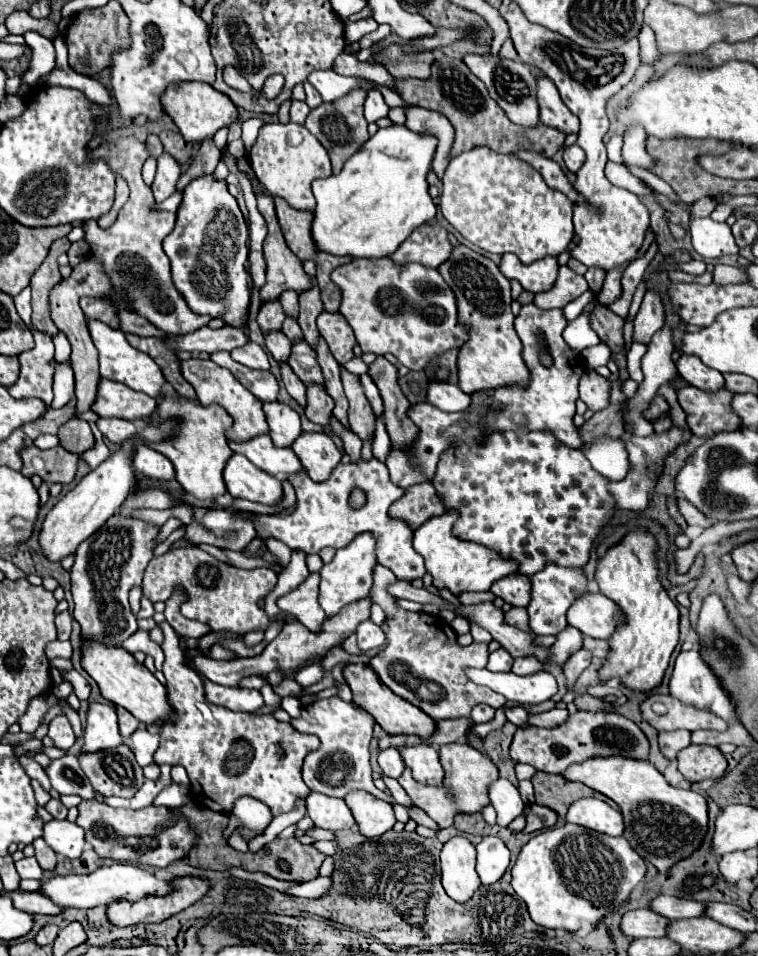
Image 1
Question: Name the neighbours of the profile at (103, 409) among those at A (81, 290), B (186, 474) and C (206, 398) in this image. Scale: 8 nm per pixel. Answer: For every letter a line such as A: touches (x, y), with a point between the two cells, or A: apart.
A: touches (96, 394)
B: touches (157, 408)
C: apart

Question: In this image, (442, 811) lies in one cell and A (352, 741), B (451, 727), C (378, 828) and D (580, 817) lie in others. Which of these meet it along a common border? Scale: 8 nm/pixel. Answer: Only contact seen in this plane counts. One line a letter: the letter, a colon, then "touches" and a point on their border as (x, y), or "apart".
A: apart
B: touches (451, 742)
C: apart
D: apart

